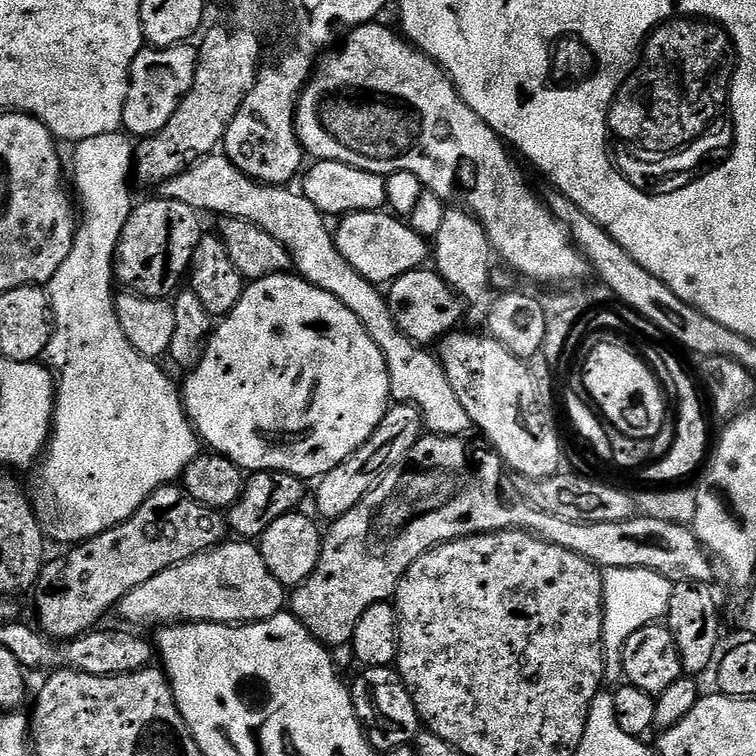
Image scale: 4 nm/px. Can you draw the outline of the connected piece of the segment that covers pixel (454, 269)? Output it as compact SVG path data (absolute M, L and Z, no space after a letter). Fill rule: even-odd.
M460 206L446 207L446 218L434 237L434 271L456 291L466 305L467 323L487 325L494 299L494 253L486 230L471 212Z

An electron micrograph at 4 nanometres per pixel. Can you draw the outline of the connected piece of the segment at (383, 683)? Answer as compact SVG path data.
M393 667L387 668L367 668L362 672L362 682L352 684L350 691L352 693L352 704L355 706L357 715L361 717L361 723L365 726L365 735L368 737L369 744L380 754L387 754L398 746L413 743L415 736L421 729L420 716L417 714L417 708L410 698L409 691L406 690L404 680L400 673Z

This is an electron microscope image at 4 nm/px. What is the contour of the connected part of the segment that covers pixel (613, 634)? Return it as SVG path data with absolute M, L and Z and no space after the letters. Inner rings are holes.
M609 568L604 572L604 677L607 683L617 683L623 677L621 652L626 638L642 626L663 621L668 614L672 581L662 574L641 568Z

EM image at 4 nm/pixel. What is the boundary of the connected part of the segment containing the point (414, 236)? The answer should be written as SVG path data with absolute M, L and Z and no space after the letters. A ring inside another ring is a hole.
M384 210L349 212L337 224L340 225L335 225L334 235L342 258L346 258L346 262L350 262L350 266L354 266L354 270L358 270L358 274L362 274L362 278L366 278L371 284L387 286L402 274L421 267L427 256L429 259L429 241L395 214Z

